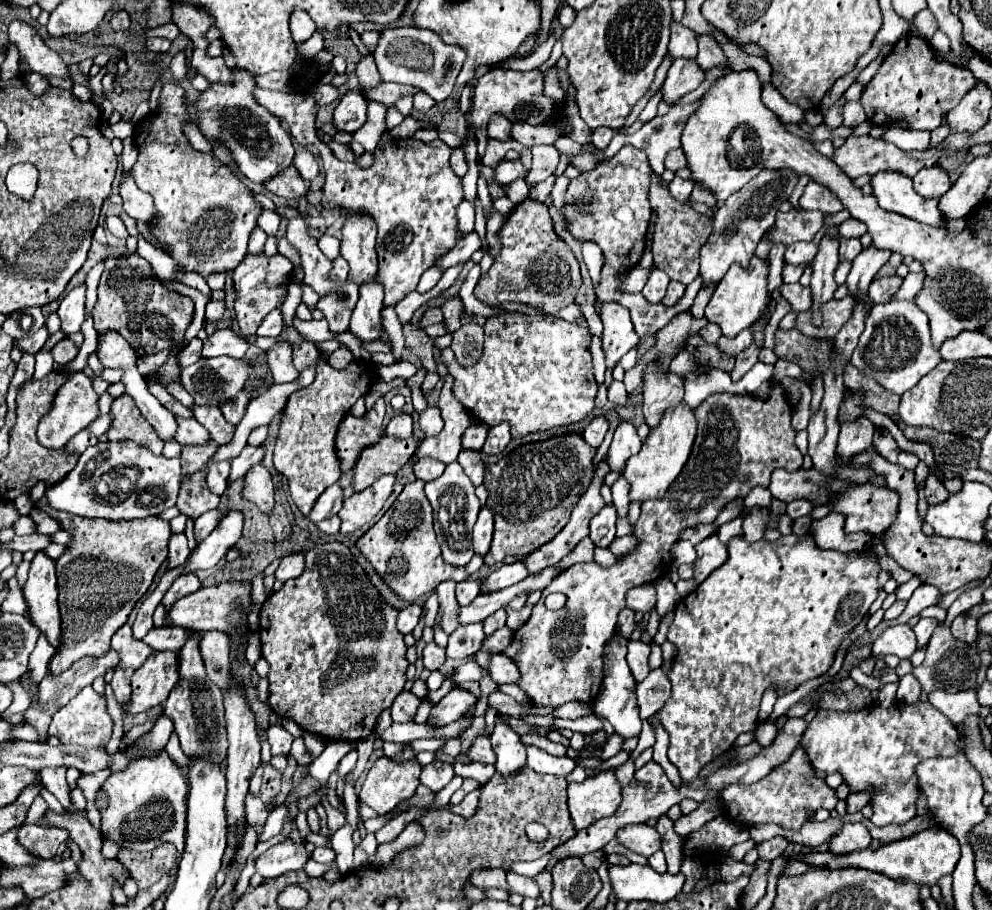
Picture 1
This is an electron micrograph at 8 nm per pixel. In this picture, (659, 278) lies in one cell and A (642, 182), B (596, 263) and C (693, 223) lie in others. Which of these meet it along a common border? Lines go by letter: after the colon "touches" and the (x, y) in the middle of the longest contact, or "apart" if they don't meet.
A: touches (648, 300)
B: apart
C: touches (664, 271)

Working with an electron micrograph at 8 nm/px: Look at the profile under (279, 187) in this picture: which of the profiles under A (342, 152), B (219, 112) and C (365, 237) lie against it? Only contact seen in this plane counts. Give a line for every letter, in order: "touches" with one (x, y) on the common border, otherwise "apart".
A: apart
B: touches (277, 175)
C: apart

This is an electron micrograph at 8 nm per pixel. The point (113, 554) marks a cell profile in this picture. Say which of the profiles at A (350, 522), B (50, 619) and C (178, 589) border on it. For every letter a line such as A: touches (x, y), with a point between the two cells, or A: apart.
A: apart
B: touches (58, 606)
C: apart

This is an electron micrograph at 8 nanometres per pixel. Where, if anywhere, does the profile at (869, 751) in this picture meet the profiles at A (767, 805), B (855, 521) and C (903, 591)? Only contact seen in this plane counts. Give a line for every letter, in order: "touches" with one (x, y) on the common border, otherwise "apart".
A: touches (810, 761)
B: apart
C: apart

